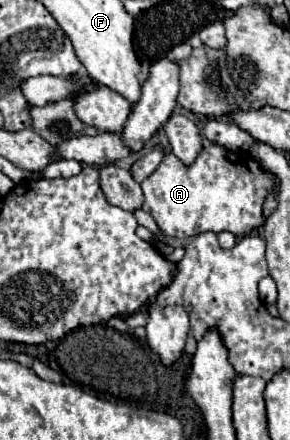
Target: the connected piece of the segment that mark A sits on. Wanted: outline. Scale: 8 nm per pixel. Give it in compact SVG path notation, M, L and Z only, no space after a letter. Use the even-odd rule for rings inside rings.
M213 143L199 153L193 165L183 165L173 153L167 153L161 165L157 167L157 171L151 173L151 177L141 183L141 189L145 195L141 209L147 211L155 219L159 229L169 237L187 239L205 231L213 231L213 233L231 231L233 235L243 237L265 223L261 205L265 197L273 191L273 177L269 173L263 173L257 161L249 153L233 153Z

